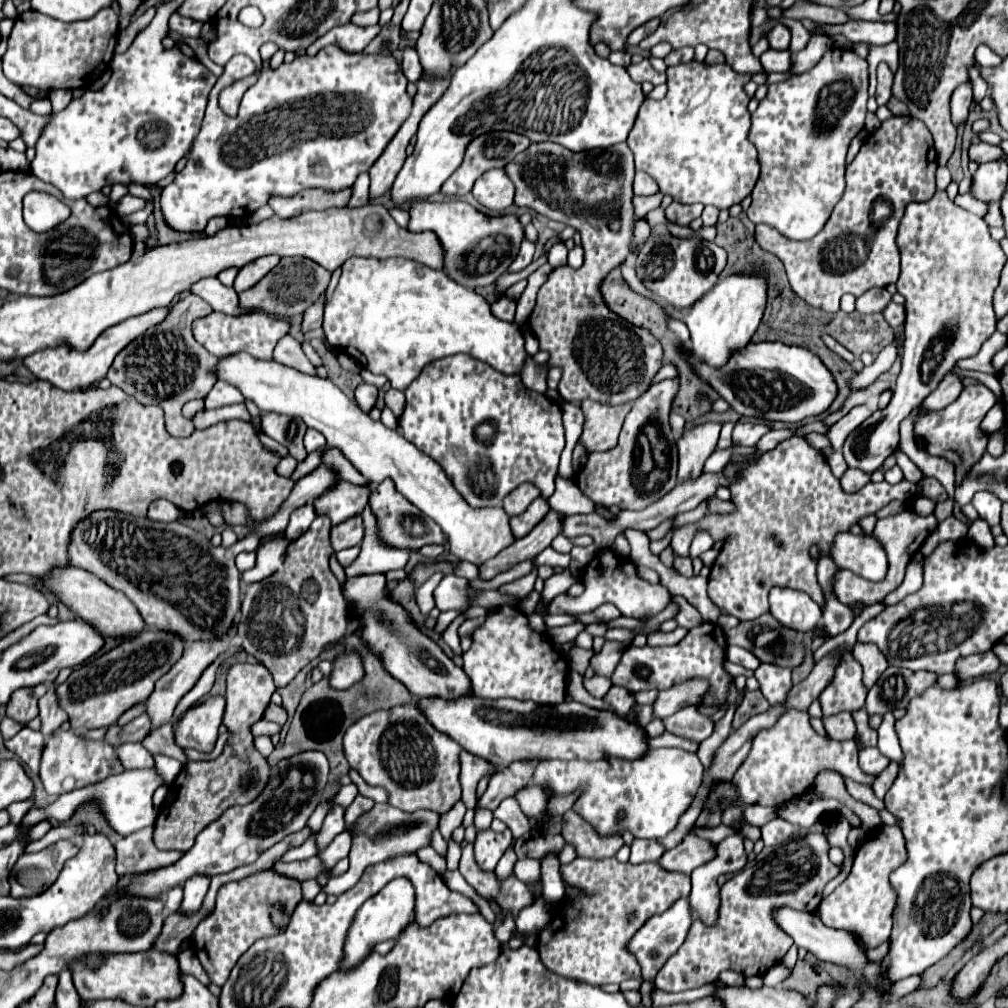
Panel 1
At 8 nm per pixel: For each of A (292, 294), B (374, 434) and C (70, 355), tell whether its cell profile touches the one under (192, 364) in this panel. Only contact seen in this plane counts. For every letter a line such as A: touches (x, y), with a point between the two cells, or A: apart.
A: apart
B: touches (211, 372)
C: touches (135, 338)

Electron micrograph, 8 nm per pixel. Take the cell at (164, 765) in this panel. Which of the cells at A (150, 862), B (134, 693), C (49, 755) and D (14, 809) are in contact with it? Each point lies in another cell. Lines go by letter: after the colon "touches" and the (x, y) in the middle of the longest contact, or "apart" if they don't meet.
A: touches (137, 830)
B: apart
C: touches (89, 785)
D: touches (26, 813)

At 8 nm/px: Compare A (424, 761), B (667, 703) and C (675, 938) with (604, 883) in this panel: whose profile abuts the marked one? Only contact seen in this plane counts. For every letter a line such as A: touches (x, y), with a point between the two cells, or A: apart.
A: apart
B: apart
C: touches (640, 927)

